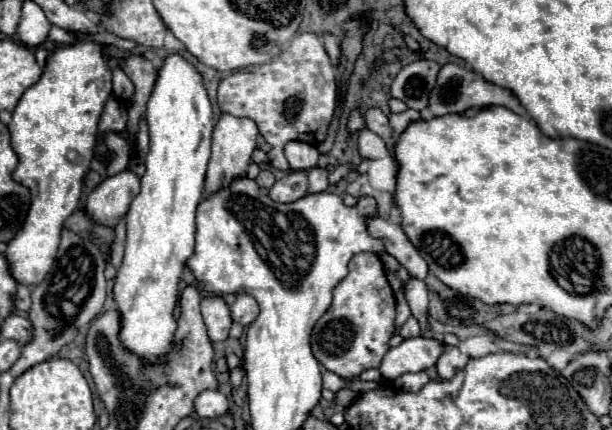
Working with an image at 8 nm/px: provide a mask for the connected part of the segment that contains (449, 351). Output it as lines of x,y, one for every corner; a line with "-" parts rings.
446,347
436,363
436,371
440,379
452,379
456,371
460,371
468,363
468,355
464,355
458,347

